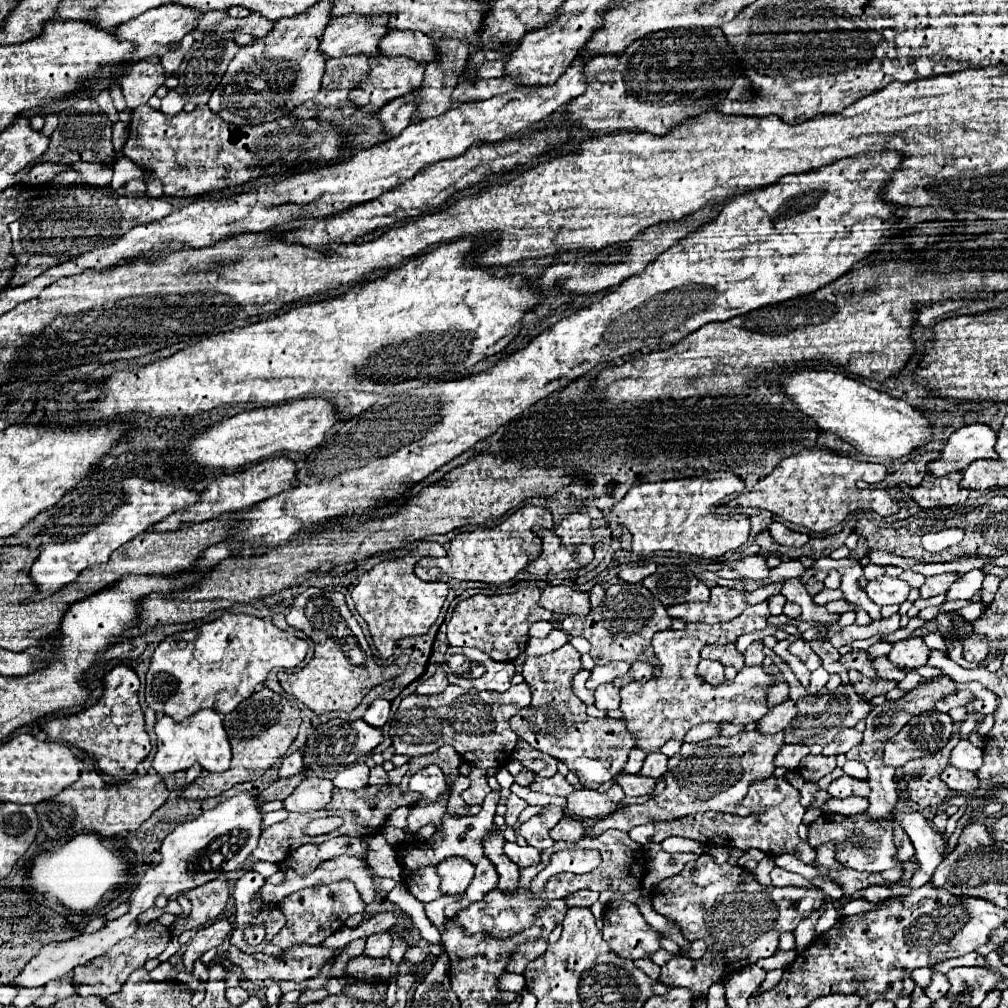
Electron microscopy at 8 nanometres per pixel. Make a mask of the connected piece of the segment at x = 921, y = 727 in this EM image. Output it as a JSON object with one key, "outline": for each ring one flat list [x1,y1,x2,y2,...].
{"outline":[[940,711,920,713,910,719,884,747,884,765,902,767,912,759,922,759,940,751,954,733,954,721]]}

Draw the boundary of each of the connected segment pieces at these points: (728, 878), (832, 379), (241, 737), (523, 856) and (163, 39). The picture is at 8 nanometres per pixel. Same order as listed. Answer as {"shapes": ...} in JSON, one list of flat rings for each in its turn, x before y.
{"shapes":[[[704,853,696,861,684,865,682,873,658,883,652,891,652,907,670,921,682,927,684,937,690,941,704,939,708,951,698,961,670,959,660,973,664,985,688,987,693,1000,708,993,708,989,724,974,756,963,760,957,770,957,778,949,778,937,786,931,794,931,800,919,822,907,820,889,802,887,764,887,754,875,738,865,714,863]],[[814,369,796,371,784,375,782,389,804,415,812,417,818,423,820,429,834,431,864,455,898,459,932,439,930,423,918,409,890,397,888,393,874,391,862,381,850,379,842,373]],[[260,689,252,693,248,699,244,699,232,713,224,715,224,729,230,739,232,747,232,765,224,773,202,773,194,783,190,783,184,789,184,797,188,799,206,799,216,797,228,791,236,783,244,781,256,781,260,779,266,769,278,763,278,759,284,757,288,747,292,745,298,727,300,727,300,709,296,701,290,701,270,689]],[[504,843,504,853,518,867,530,867,530,865,538,865,540,863,540,851,530,847,530,845,520,847,518,843]],[[172,3,172,5,150,9,150,11,142,13,142,15,138,15,136,19,130,19,128,23,120,25,114,31,114,35,120,41,132,41,134,51,132,51,132,57,130,57,128,65,134,65,136,61,142,61,146,57,154,57,154,55,162,57,174,43,178,43,188,31,192,31,196,27,198,17,200,17,200,11]]]}

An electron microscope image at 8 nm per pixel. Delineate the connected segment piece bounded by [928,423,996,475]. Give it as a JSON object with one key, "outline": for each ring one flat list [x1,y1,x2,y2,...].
{"outline":[[984,423,960,427,950,435,942,457,928,463,928,471,946,475,952,471,964,471,976,459,996,459,994,443,996,433]]}

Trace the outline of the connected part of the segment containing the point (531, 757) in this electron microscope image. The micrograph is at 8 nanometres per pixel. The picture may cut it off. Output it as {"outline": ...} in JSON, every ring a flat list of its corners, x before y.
{"outline":[[518,741,516,743,516,749,512,753,512,759,520,761,524,767,528,767,530,771,534,771,536,775,542,775,542,777,552,777,556,773,556,759,538,751,538,749,532,749,526,741]]}

